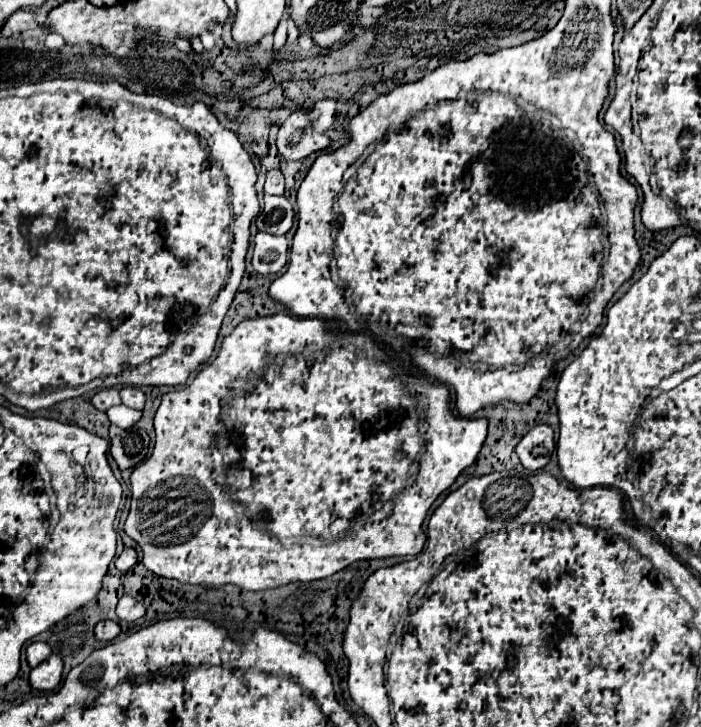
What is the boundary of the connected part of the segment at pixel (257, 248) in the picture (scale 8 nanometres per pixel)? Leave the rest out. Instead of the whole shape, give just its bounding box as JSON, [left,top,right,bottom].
[252,233,288,275]

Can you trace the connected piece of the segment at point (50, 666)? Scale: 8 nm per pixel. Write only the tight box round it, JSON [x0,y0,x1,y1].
[30,653,64,691]

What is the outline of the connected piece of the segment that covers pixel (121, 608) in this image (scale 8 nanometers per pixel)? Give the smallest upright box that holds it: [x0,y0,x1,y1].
[116,595,146,621]

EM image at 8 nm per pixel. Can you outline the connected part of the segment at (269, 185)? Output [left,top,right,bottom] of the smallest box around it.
[264,169,284,195]

